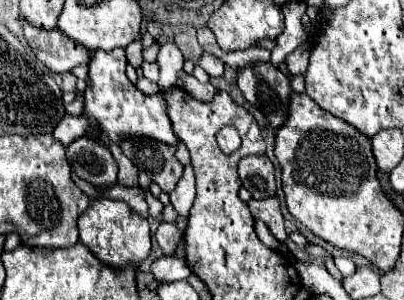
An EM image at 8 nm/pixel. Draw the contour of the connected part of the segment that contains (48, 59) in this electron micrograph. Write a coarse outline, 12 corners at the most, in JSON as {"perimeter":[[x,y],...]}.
{"perimeter":[[21,18],[25,40],[51,72],[71,72],[89,48]]}

